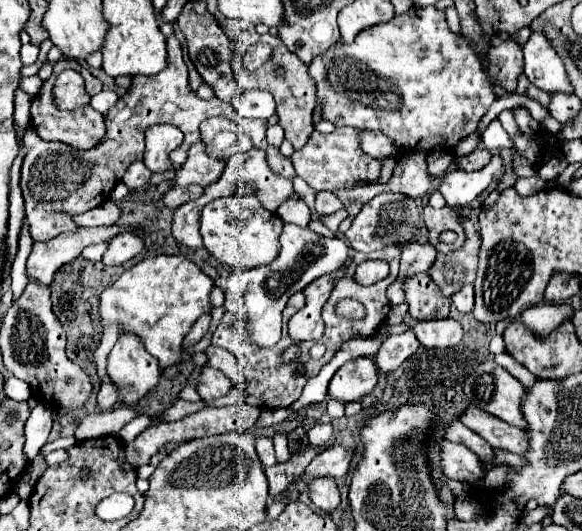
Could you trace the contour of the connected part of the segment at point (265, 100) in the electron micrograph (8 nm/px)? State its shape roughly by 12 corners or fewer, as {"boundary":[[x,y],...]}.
{"boundary":[[243,91],[233,97],[239,117],[269,119],[275,101],[269,91]]}

